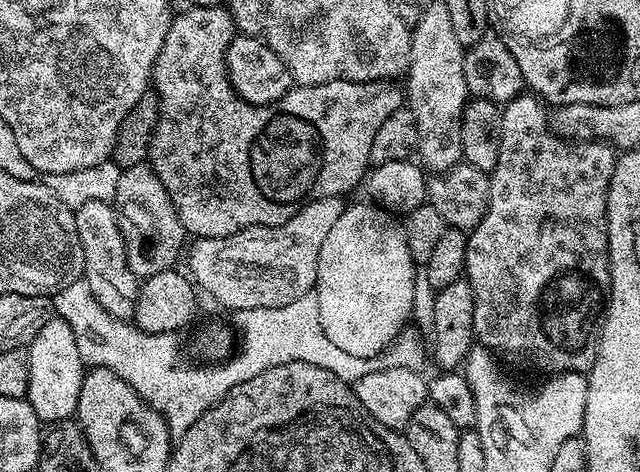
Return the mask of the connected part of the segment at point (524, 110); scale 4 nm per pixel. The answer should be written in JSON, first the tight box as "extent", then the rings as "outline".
{"extent":[464,92,618,376],"outline":[[[531,92],[519,94],[514,100],[503,103],[500,112],[498,164],[494,164],[488,179],[490,196],[486,216],[468,234],[464,274],[473,290],[474,328],[472,332],[479,345],[491,350],[497,359],[505,363],[508,361],[512,366],[541,370],[544,376],[579,374],[591,370],[594,364],[600,339],[600,323],[604,320],[606,303],[610,297],[612,281],[608,267],[608,189],[618,154],[607,142],[561,138],[550,125],[549,111],[547,109],[544,111],[544,109],[546,109],[545,103]]]}

